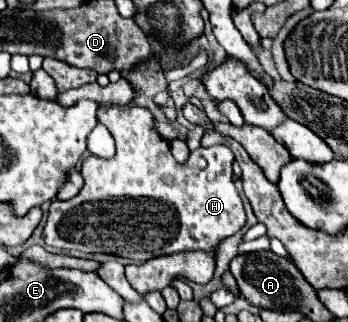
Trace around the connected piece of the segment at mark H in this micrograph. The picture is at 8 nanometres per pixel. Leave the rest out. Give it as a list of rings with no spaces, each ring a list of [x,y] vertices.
[[[108,105],[108,107],[98,107],[98,121],[110,131],[110,135],[114,137],[116,141],[116,155],[112,159],[100,159],[100,157],[94,157],[94,155],[88,155],[82,163],[82,177],[86,177],[86,183],[82,187],[82,191],[68,199],[68,201],[52,201],[50,203],[50,211],[48,211],[48,219],[46,219],[46,225],[44,225],[44,241],[46,245],[52,245],[52,247],[58,247],[58,249],[66,249],[66,251],[82,251],[82,253],[108,253],[108,255],[118,255],[118,257],[128,257],[128,259],[134,259],[134,261],[148,261],[148,259],[154,259],[154,257],[160,257],[160,255],[172,255],[172,253],[180,253],[180,251],[192,251],[192,249],[212,249],[216,247],[222,239],[238,233],[244,223],[246,223],[246,211],[244,211],[244,205],[242,205],[242,199],[234,187],[234,181],[232,181],[232,161],[234,161],[234,155],[228,147],[224,145],[214,145],[214,147],[198,147],[196,151],[190,153],[190,157],[186,159],[186,163],[176,163],[176,159],[172,157],[170,153],[170,143],[166,139],[162,139],[154,129],[152,129],[152,113],[144,107],[116,107],[116,105]]]

